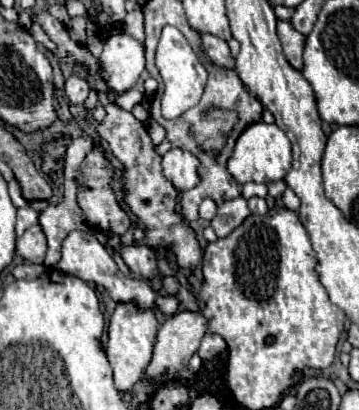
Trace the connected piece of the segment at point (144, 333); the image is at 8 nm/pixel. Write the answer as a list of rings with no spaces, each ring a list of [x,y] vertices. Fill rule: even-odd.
[[[120,303],[116,305],[110,325],[108,325],[108,345],[106,345],[106,357],[114,369],[114,385],[122,393],[130,393],[132,387],[142,379],[142,373],[146,369],[146,363],[150,363],[152,347],[156,341],[158,321],[152,309],[138,311],[132,303]]]

